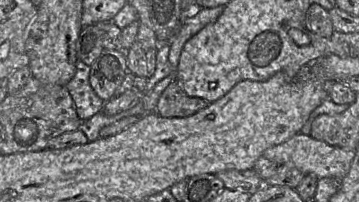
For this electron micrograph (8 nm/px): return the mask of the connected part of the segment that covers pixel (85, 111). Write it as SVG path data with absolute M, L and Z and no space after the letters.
M78 59L75 75L65 85L74 101L77 114L82 121L101 112L105 103L93 90L89 76L90 66Z

